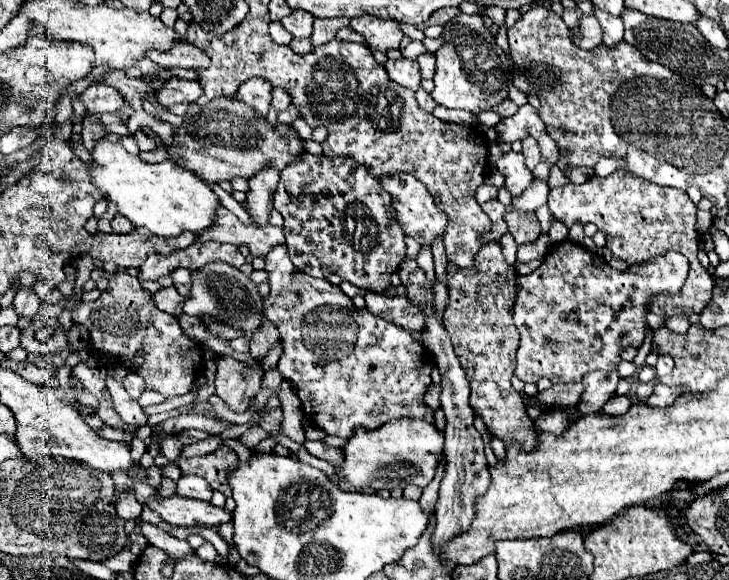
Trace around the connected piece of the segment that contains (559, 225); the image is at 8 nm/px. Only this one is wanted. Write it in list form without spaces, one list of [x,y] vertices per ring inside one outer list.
[[[553,218],[551,224],[548,235],[552,243],[559,243],[559,241],[568,239],[569,230],[562,222]]]

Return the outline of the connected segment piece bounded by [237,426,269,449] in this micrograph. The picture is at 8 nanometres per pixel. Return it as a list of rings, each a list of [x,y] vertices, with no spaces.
[[[259,426],[249,428],[239,439],[240,443],[250,449],[255,448],[263,439],[268,438],[269,434]]]

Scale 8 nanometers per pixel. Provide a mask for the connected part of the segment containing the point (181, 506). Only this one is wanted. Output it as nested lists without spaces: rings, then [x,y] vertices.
[[[151,495],[145,501],[145,507],[157,511],[167,523],[191,527],[191,525],[207,525],[207,527],[219,527],[231,519],[231,513],[225,509],[219,509],[207,501],[195,501],[189,497],[161,497]]]

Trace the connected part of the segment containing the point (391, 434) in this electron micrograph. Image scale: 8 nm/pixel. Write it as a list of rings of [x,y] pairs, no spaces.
[[[393,419],[379,429],[355,427],[355,433],[341,447],[343,461],[333,465],[341,481],[349,481],[353,487],[373,487],[393,491],[405,485],[425,487],[435,477],[435,469],[443,451],[443,433],[435,425],[419,419]]]

